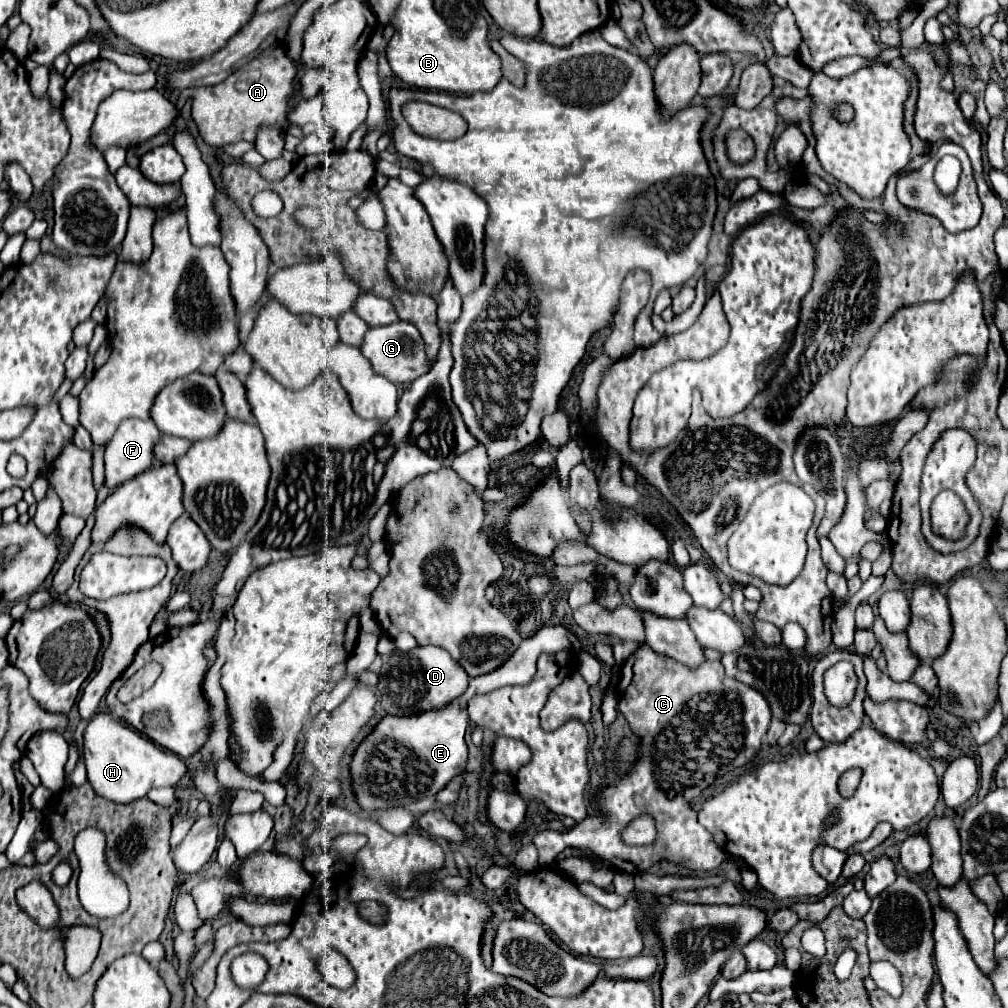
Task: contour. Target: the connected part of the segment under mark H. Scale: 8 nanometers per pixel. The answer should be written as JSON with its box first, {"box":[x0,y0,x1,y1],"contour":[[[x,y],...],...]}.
{"box":[83,712,185,804],"contour":[[[97,712],[91,718],[91,722],[89,722],[89,726],[83,734],[83,760],[85,760],[85,766],[87,766],[87,780],[93,786],[93,790],[103,798],[113,800],[113,802],[121,802],[121,804],[145,798],[151,788],[175,786],[177,780],[185,772],[185,762],[179,756],[175,756],[173,752],[163,750],[161,746],[157,746],[147,736],[141,736],[131,726],[113,718],[109,712]]]}

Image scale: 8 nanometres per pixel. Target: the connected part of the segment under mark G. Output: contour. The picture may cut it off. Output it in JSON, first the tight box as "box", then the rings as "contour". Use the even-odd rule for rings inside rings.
{"box":[361,320,431,384],"contour":[[[405,320],[393,322],[389,326],[371,328],[365,334],[361,352],[371,360],[373,370],[381,376],[387,376],[393,384],[409,384],[417,376],[423,376],[425,372],[429,372],[431,368],[431,362],[427,360],[427,352],[425,352],[425,342],[421,340],[419,330]]]}

